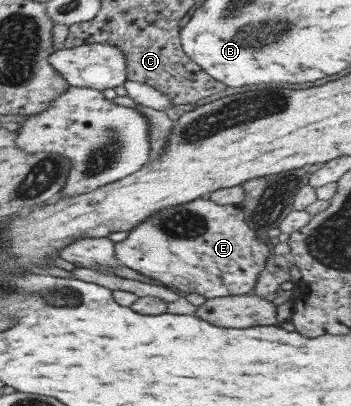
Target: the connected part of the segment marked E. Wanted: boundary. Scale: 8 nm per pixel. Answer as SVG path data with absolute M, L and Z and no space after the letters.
M196 198L178 206L160 210L142 226L132 226L126 238L114 244L114 258L118 264L136 270L162 283L184 292L200 294L205 299L250 293L260 271L272 252L267 241L260 241L258 235L244 221L237 205L218 205L208 198Z

